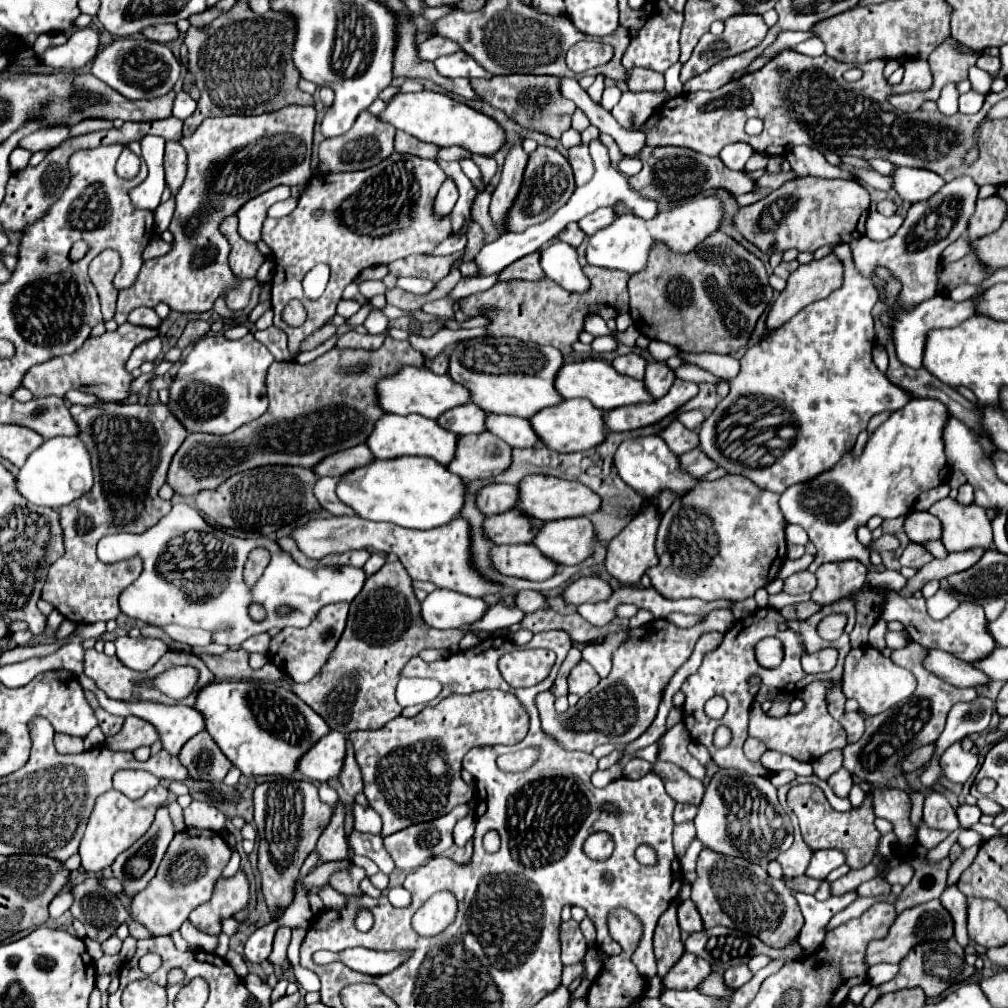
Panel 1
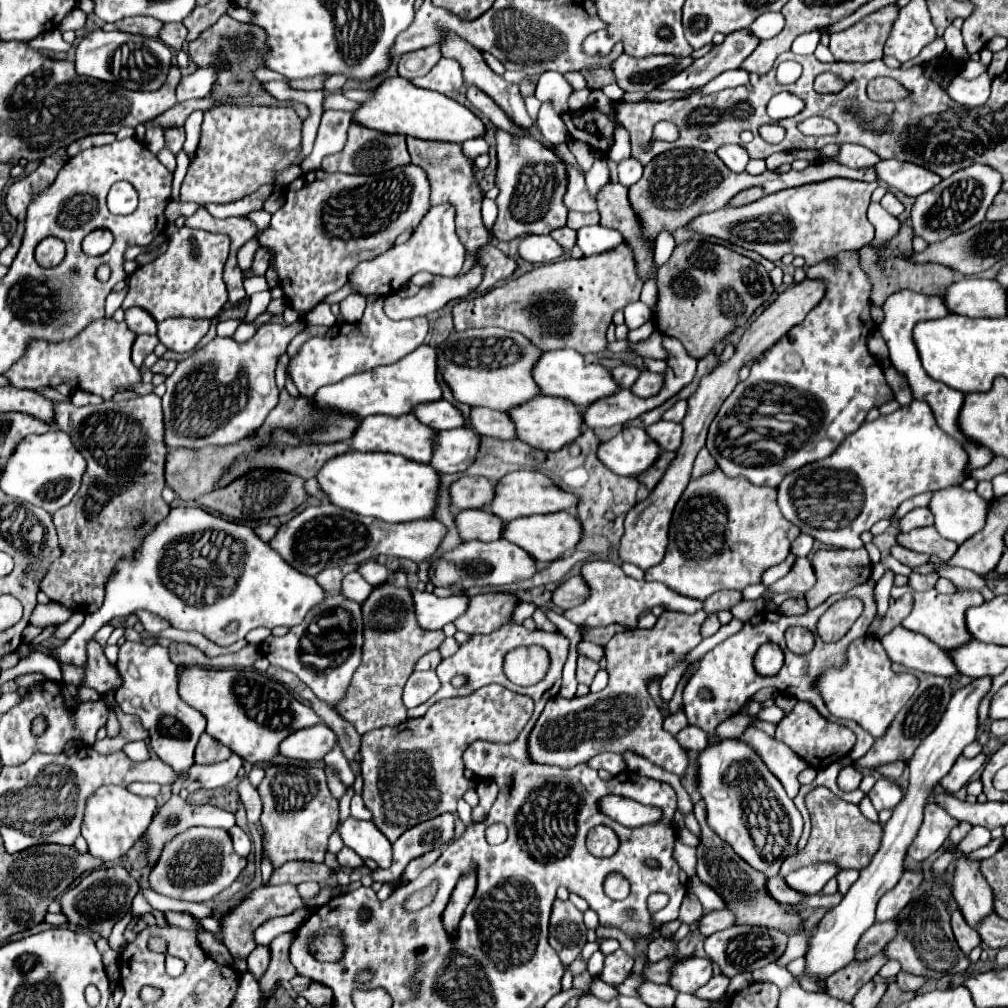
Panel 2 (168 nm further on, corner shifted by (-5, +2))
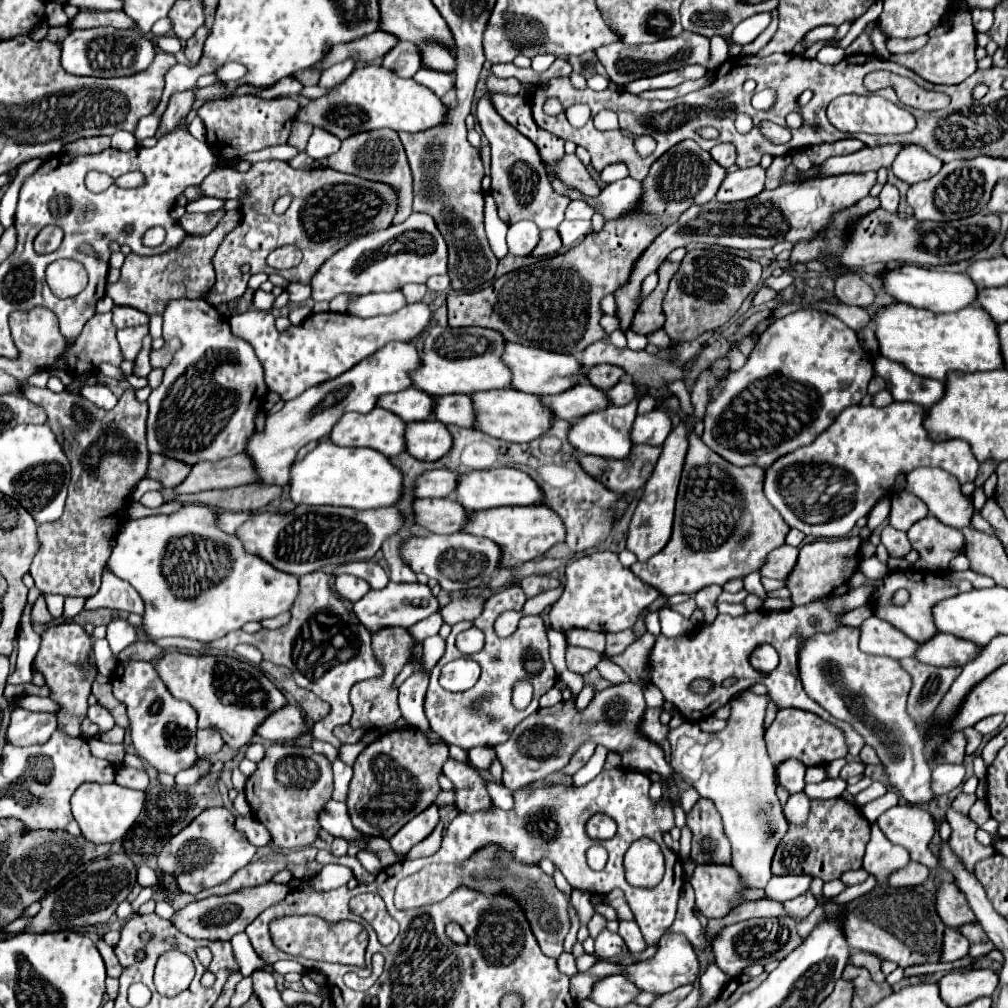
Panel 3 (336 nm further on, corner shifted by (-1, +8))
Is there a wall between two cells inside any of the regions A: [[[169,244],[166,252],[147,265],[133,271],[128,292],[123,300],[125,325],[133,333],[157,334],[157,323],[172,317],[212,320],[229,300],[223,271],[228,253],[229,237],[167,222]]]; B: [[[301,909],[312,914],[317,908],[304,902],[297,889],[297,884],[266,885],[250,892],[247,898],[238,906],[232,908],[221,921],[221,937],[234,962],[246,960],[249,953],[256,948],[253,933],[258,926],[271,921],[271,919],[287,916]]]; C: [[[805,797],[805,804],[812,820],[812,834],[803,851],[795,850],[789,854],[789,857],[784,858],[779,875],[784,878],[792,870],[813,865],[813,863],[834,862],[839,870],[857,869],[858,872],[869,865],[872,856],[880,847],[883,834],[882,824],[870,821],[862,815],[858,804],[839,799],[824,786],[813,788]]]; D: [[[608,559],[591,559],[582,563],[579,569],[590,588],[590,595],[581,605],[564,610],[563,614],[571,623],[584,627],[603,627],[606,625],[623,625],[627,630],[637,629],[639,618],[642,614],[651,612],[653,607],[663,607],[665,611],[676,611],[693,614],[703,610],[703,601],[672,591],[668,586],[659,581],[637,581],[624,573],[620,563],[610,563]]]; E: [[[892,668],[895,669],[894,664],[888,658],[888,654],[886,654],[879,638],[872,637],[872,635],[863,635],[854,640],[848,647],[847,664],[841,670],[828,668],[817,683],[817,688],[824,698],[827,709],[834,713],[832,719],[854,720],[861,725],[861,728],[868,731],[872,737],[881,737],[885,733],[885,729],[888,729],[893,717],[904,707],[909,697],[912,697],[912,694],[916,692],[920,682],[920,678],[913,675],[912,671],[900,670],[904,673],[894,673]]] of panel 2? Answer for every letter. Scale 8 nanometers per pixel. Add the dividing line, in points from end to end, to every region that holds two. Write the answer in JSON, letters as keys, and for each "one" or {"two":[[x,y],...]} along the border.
{"A":{"two":[[125,310],[130,306],[141,306],[157,322]]},"B":"one","C":"one","D":"one","E":"one"}

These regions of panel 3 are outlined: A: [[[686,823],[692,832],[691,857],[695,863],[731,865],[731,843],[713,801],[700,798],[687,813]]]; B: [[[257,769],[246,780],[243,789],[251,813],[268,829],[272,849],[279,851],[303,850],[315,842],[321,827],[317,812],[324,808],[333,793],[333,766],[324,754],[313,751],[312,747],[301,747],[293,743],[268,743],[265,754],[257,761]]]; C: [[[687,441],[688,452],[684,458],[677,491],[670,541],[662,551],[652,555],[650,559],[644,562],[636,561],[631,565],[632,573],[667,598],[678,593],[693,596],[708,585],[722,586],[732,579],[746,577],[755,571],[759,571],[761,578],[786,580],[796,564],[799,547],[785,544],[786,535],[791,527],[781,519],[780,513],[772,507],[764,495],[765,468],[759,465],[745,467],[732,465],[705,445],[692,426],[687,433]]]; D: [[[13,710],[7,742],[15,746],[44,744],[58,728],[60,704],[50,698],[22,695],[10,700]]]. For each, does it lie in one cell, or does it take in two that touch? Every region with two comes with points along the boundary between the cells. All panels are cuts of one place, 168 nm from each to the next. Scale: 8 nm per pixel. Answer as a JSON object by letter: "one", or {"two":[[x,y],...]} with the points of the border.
{"A":"one","B":"one","C":{"two":[[784,544],[767,553],[763,562],[758,567],[759,570]]},"D":{"two":[[13,708],[23,707],[36,712],[53,713],[56,716]]}}

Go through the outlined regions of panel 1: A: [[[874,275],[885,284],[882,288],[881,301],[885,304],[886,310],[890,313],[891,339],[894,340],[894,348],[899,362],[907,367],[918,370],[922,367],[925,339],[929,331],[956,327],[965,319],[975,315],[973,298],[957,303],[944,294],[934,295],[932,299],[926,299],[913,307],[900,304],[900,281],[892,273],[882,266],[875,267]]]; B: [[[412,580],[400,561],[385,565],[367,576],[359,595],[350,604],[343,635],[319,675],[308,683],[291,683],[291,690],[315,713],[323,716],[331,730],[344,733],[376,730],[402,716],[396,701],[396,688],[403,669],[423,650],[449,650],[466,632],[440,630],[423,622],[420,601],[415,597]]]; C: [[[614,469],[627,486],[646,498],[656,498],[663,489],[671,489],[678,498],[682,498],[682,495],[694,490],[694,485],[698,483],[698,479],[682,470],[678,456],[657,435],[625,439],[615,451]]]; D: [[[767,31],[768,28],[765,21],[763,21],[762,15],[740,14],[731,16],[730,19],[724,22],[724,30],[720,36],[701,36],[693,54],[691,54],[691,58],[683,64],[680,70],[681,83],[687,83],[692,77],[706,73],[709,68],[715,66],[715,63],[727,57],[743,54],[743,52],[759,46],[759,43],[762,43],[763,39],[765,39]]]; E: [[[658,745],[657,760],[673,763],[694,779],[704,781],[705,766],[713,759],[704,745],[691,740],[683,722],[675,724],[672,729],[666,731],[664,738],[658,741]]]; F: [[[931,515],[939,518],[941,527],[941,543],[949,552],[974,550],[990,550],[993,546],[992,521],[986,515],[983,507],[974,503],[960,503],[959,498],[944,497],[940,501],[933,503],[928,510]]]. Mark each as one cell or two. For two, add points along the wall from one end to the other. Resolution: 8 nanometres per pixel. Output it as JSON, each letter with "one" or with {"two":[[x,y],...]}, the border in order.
{"A":"one","B":"one","C":"one","D":"one","E":{"two":[[693,741],[686,745],[686,750],[704,766]]},"F":"one"}

